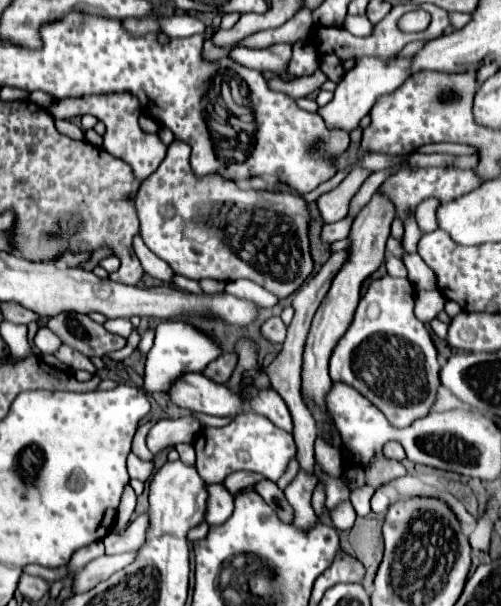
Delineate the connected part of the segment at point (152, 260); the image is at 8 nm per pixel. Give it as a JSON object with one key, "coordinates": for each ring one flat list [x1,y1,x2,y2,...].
{"coordinates":[[140,236,134,238,134,250,138,252,140,262,142,262,146,274,150,274,150,276,154,276,154,278,158,278,158,280,162,280,162,282,172,282,174,270,172,270,166,262,162,262,158,256,154,256,154,254,146,248,146,244,142,242]]}

